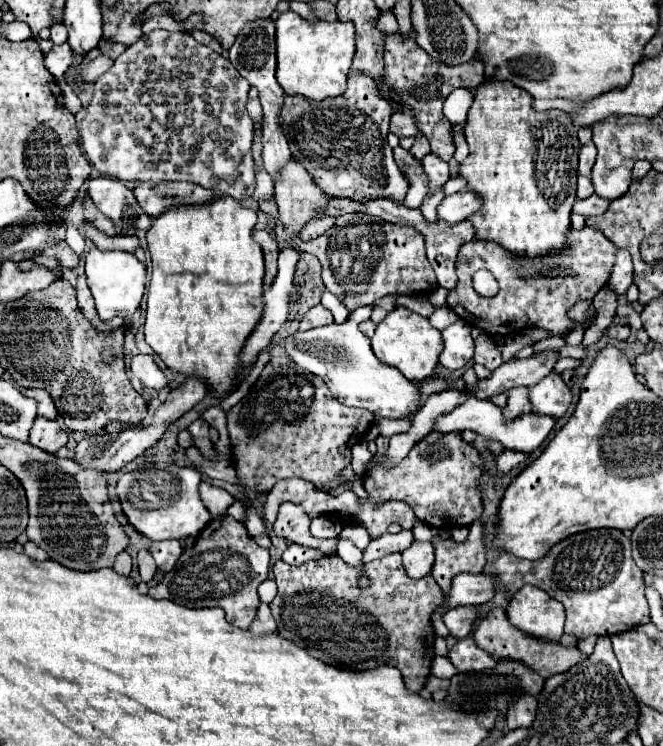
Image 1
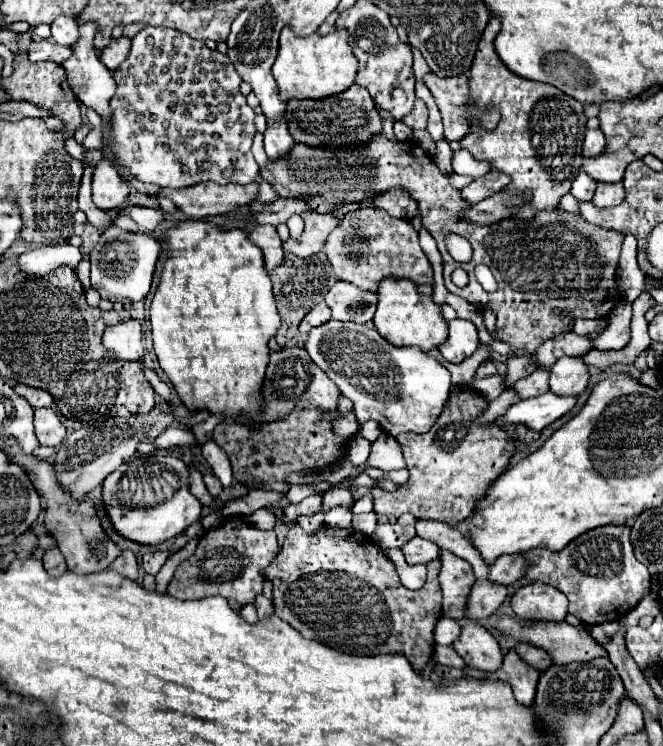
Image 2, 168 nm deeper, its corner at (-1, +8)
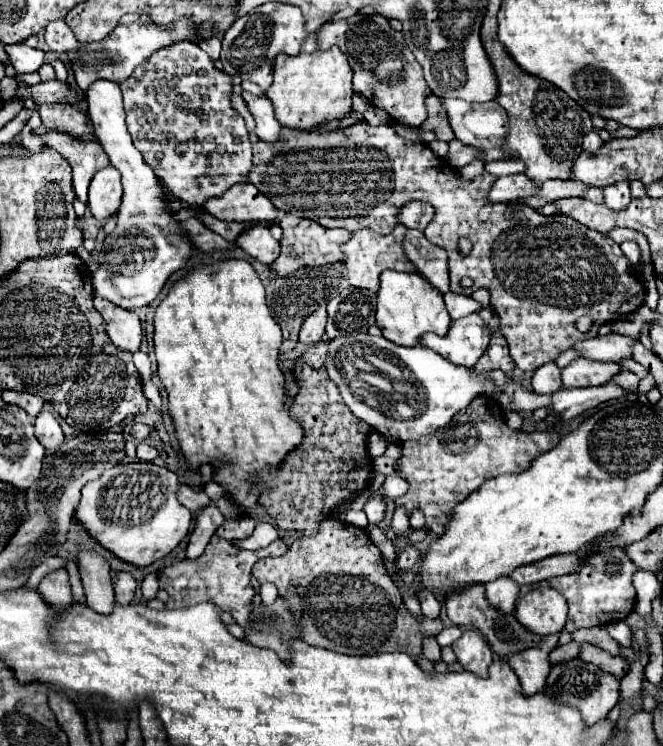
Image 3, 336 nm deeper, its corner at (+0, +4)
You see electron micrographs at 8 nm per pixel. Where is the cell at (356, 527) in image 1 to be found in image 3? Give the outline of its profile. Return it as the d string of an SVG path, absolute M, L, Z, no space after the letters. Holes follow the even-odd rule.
M372 491L370 493L370 501L364 507L364 513L368 515L368 523L370 525L378 525L382 521L382 517L384 517L384 509L386 509L386 503L384 503L382 495Z

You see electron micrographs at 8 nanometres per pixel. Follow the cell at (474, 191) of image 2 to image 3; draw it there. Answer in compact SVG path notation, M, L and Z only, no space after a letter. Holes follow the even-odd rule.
M518 173L518 175L506 175L506 177L498 177L492 185L492 189L488 191L488 199L492 203L510 203L528 195L534 195L538 191L538 187L532 187L532 181Z

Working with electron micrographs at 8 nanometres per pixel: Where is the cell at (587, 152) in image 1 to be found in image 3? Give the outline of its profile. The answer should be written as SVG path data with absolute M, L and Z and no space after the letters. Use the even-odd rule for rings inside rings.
M590 131L586 137L584 137L584 143L582 143L582 149L586 151L586 153L596 153L600 147L602 147L602 139L600 139L600 135L596 133L596 131Z

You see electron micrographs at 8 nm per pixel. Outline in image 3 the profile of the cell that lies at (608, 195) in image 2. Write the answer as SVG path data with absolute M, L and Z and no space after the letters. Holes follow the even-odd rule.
M616 183L612 187L604 187L604 205L610 209L624 209L630 203L630 187L628 183Z

